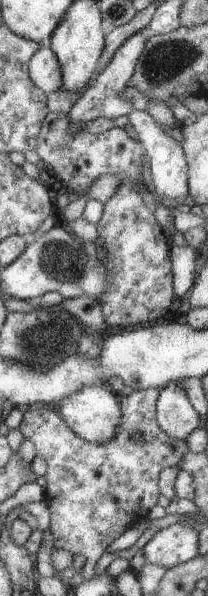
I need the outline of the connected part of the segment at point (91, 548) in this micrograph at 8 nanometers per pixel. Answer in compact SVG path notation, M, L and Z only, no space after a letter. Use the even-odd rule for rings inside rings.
M155 388L138 389L123 396L120 402L120 422L116 434L113 439L105 443L86 442L77 437L58 416L53 406L40 405L35 409L22 409L23 418L18 430L34 445L36 455L45 460L44 501L49 507L48 530L53 536L53 547L85 558L86 564L84 568L81 568L84 580L95 576L93 567L111 542L127 528L147 518L149 510L156 505L160 496L157 482L161 470L178 465L181 456L189 451L185 440L173 441L159 429L156 424L157 398L158 390ZM134 431L143 436L143 444L138 445L131 441L130 434Z

